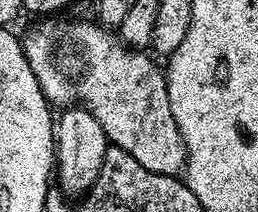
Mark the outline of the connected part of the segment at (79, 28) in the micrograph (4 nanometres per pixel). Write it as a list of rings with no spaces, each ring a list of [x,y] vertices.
[[[64,18],[37,19],[36,25],[22,36],[26,62],[30,62],[30,70],[34,70],[34,78],[38,78],[38,86],[49,105],[85,108],[98,120],[111,147],[126,150],[130,158],[142,162],[142,166],[154,170],[154,174],[179,177],[184,170],[186,150],[182,134],[174,122],[174,113],[170,110],[168,81],[161,65],[159,68],[147,51],[129,47],[115,31],[99,22],[67,24],[60,19]]]

